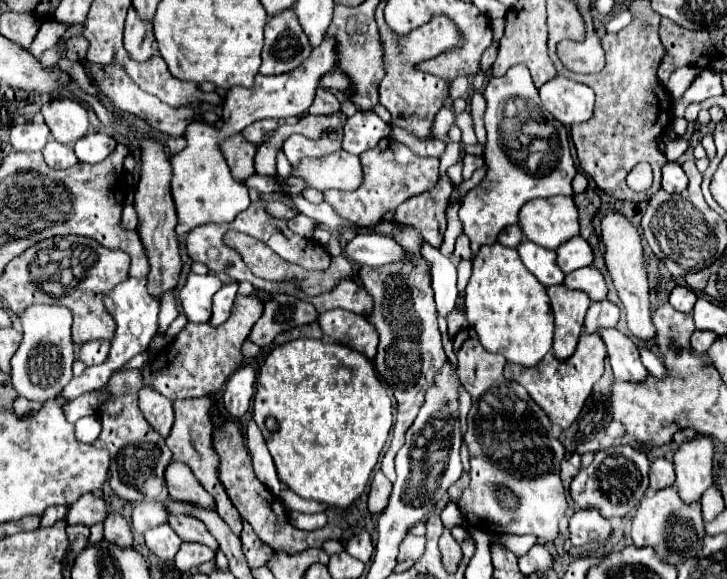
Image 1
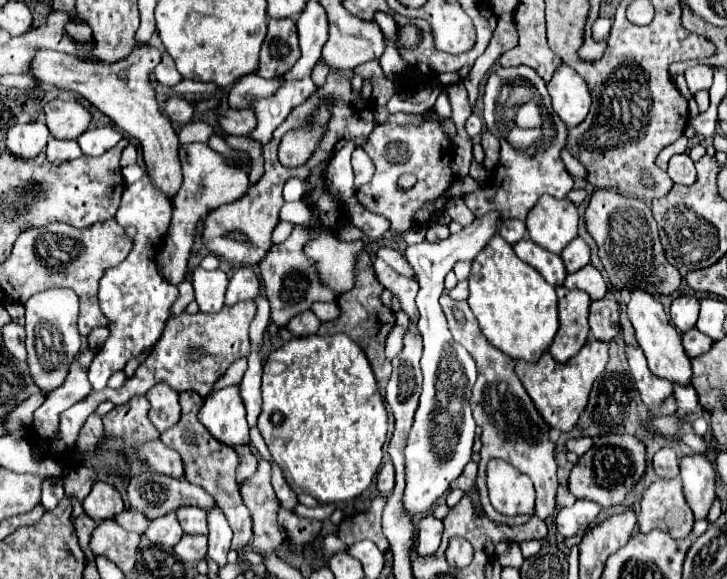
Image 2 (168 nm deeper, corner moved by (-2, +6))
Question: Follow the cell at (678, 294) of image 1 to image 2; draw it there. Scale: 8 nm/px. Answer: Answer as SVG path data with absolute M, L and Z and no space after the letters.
M688 294L678 296L670 306L670 318L672 318L674 326L682 332L694 328L696 320L698 320L698 298L688 296Z

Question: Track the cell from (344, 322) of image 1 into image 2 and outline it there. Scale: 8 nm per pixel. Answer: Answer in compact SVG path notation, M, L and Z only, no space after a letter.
M316 302L312 306L312 312L318 316L320 322L330 322L338 316L338 304L336 302Z

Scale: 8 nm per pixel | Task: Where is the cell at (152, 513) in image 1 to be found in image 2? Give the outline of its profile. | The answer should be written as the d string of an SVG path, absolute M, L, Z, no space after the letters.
M134 508L124 510L122 514L118 514L116 520L118 520L126 530L132 530L132 532L138 532L138 534L144 534L144 530L146 530L146 526L148 526L146 514L142 514L140 510L134 510Z

